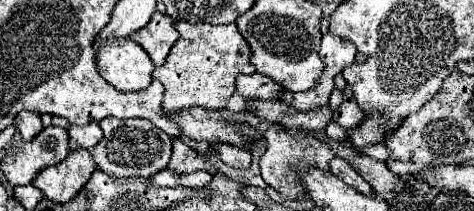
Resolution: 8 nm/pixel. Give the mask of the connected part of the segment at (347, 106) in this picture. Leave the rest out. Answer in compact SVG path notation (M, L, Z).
M346 86L346 90L344 90L344 102L342 102L340 108L338 108L338 116L334 116L336 122L338 122L342 128L350 130L350 128L354 128L354 126L358 126L358 124L362 122L362 116L364 116L364 114L362 114L362 108L356 106L350 86Z

